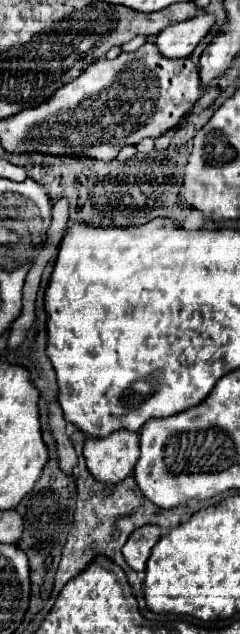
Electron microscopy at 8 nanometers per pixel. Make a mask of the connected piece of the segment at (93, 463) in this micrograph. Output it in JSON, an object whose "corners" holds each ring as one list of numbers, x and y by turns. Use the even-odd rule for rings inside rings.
{"corners":[[119,429,103,439,85,441,85,463,91,475,103,483,123,481,139,459,139,433]]}

